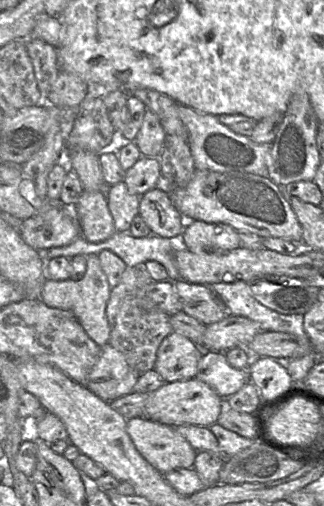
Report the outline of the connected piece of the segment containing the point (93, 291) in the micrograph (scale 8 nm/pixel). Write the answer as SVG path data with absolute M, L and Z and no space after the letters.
M98 255L86 257L86 271L78 281L46 279L41 288L40 298L46 306L71 311L88 336L100 347L109 343L110 326L106 315L106 305L110 297L111 286L100 265Z

